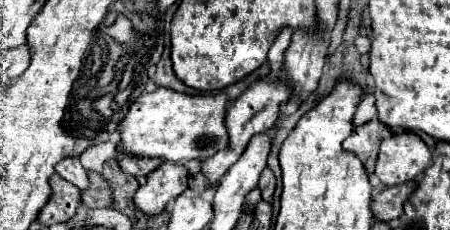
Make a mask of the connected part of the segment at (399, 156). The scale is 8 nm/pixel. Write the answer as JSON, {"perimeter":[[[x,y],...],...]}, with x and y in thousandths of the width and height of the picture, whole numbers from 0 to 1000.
{"perimeter":[[[876,583],[844,626],[836,765],[858,809],[924,783],[960,704],[951,635],[924,583]]]}

